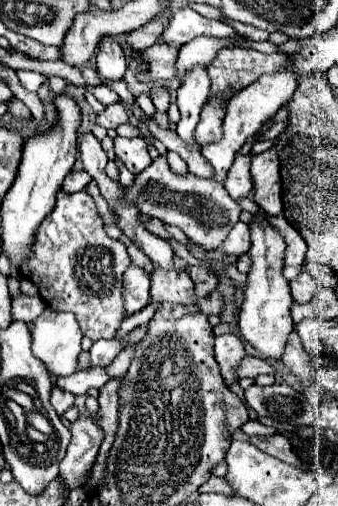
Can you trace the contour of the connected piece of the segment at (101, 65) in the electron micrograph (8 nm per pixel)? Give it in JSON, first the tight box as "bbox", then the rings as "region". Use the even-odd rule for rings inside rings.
{"bbox":[95,37,127,79],"region":[[[113,37],[99,41],[95,59],[97,59],[97,69],[105,79],[123,79],[127,71],[127,59],[123,49]]]}

